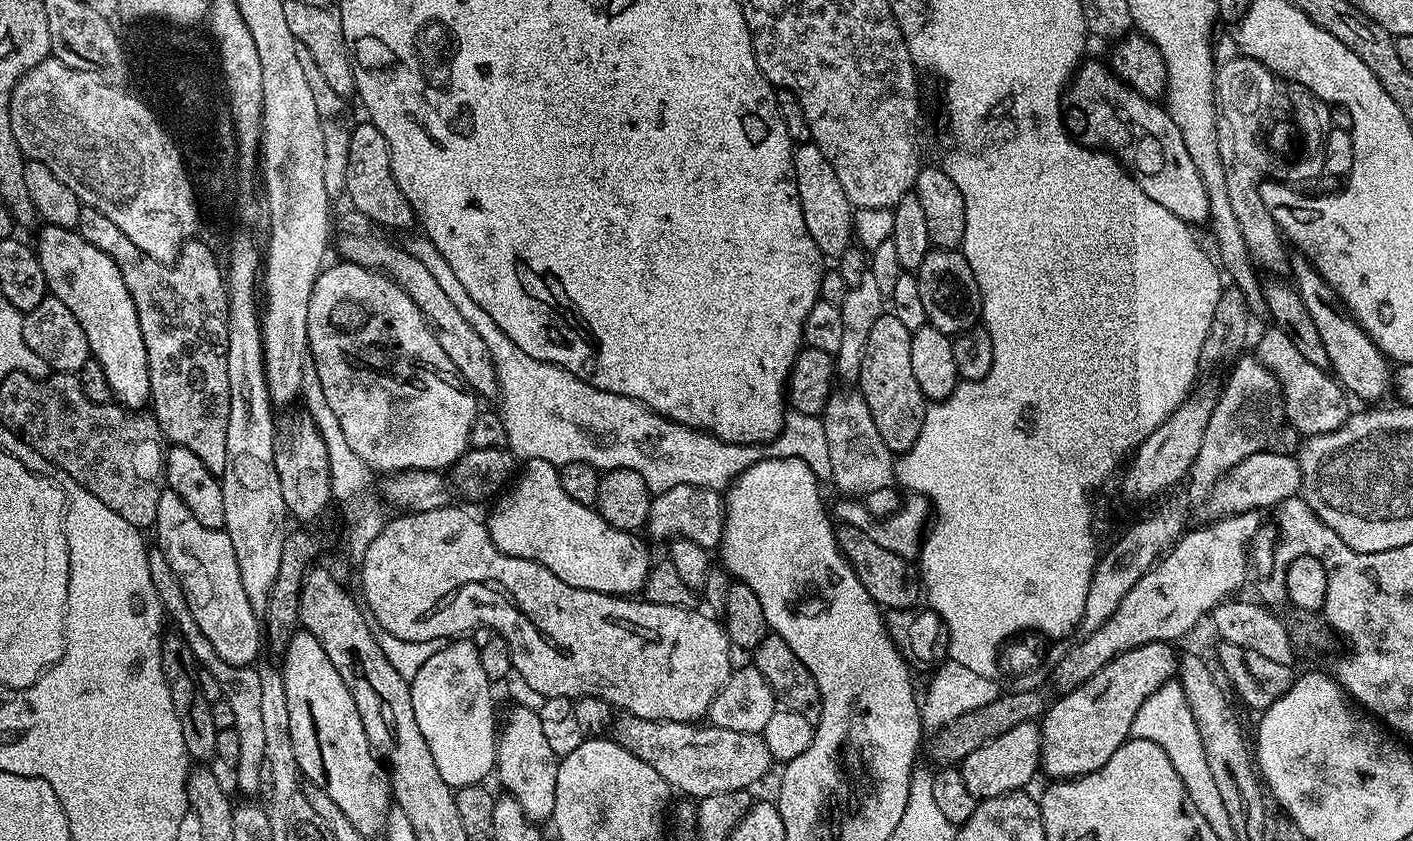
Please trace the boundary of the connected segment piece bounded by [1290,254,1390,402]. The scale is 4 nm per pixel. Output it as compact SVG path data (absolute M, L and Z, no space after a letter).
M1296 254L1290 260L1290 276L1293 276L1294 286L1302 297L1310 318L1313 319L1321 340L1329 354L1331 371L1353 397L1361 396L1364 402L1376 402L1380 395L1389 391L1388 373L1390 361L1380 347L1372 341L1360 328L1359 322L1352 319L1339 294L1334 291L1312 266L1311 260L1303 254Z

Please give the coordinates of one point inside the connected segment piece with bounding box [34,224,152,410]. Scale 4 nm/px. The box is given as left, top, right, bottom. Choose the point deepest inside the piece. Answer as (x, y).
(90, 283)

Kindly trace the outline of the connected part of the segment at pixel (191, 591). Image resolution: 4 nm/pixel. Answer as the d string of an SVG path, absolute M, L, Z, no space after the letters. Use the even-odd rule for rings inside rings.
M167 490L162 498L158 498L158 518L154 532L160 535L158 546L164 551L164 557L170 562L182 586L184 600L188 603L198 630L206 634L218 658L239 668L255 665L262 656L262 624L251 609L239 574L234 546L227 533L218 528L202 526L202 522L190 514L186 502L182 502L178 494Z

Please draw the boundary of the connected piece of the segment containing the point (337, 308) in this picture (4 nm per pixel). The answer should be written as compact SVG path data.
M347 262L339 263L333 268L325 267L320 277L314 282L308 307L308 350L318 370L318 378L322 378L322 390L326 393L326 402L330 402L330 410L338 414L338 426L342 426L342 434L346 434L346 440L350 442L350 448L354 450L354 454L358 454L358 458L362 458L362 462L367 464L369 469L376 471L377 468L382 472L381 474L399 474L415 469L451 469L456 461L469 451L470 430L474 426L474 418L478 411L477 393L464 383L454 362L450 362L446 350L442 350L439 335L428 323L422 310L418 310L414 301L392 279L376 271L375 268L363 268Z

